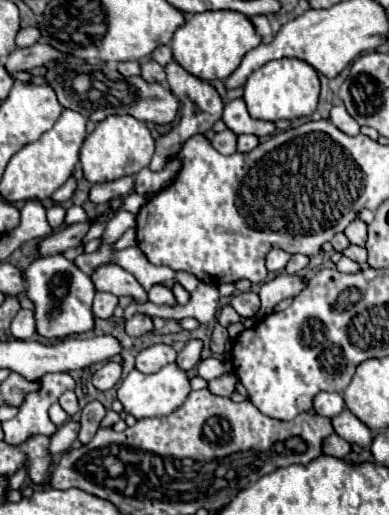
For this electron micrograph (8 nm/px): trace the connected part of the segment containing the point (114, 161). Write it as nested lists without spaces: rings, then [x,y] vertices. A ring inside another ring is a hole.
[[[113,115],[105,121],[99,121],[97,127],[85,137],[79,151],[79,163],[89,183],[105,183],[125,175],[137,175],[143,167],[149,165],[153,151],[155,141],[143,121],[137,121],[129,115]]]

